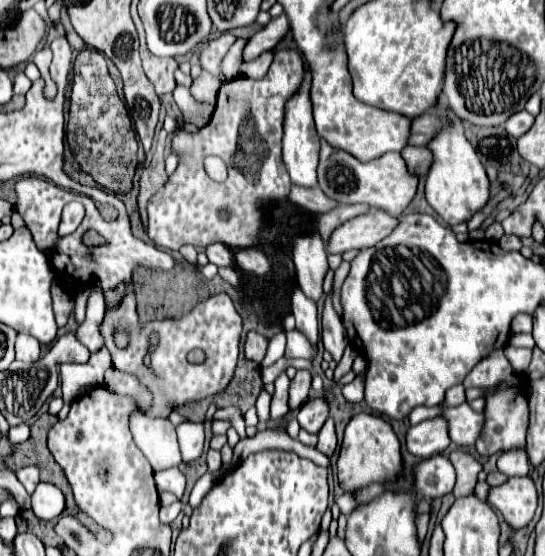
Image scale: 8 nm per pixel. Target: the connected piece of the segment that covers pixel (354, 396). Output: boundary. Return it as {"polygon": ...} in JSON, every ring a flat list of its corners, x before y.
{"polygon":[[355,378,351,384,343,386,341,392,343,392,343,398,347,402,361,402,363,400,363,380]]}

